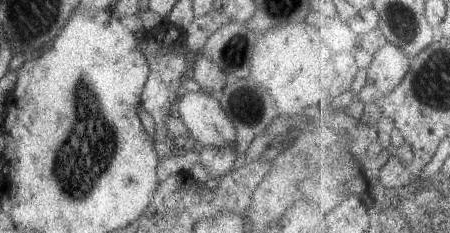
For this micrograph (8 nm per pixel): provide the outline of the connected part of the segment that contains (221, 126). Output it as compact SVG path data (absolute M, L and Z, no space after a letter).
M183 91L179 100L180 119L187 125L190 136L198 143L198 147L230 147L237 148L236 130L233 121L225 114L218 96L203 91Z

